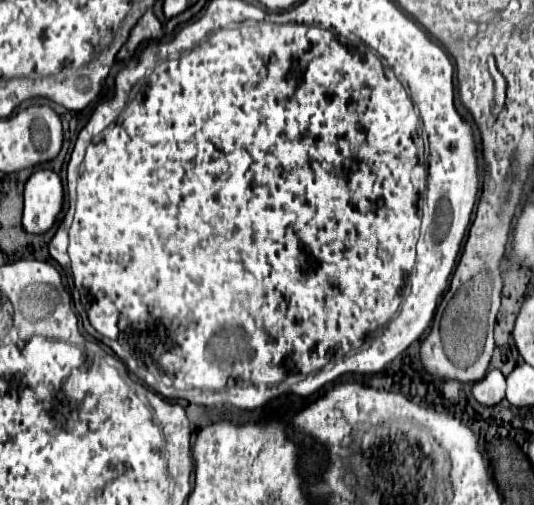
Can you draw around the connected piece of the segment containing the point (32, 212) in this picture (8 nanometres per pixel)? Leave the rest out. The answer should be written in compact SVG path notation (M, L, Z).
M36 171L24 187L24 215L22 227L26 233L46 233L64 205L64 189L54 171Z

